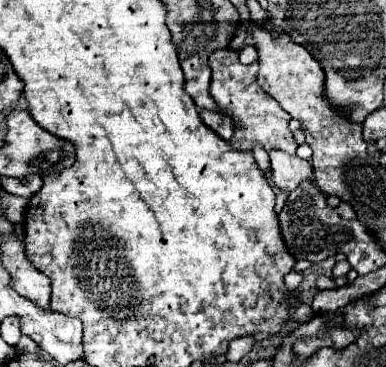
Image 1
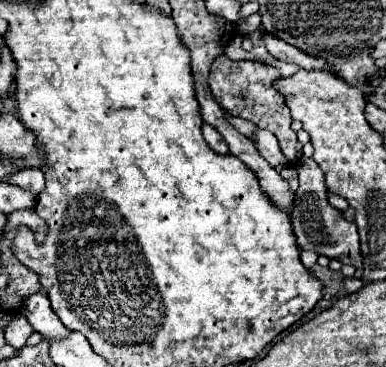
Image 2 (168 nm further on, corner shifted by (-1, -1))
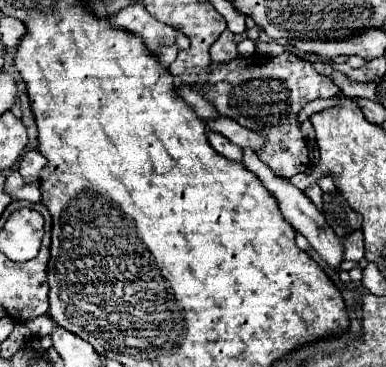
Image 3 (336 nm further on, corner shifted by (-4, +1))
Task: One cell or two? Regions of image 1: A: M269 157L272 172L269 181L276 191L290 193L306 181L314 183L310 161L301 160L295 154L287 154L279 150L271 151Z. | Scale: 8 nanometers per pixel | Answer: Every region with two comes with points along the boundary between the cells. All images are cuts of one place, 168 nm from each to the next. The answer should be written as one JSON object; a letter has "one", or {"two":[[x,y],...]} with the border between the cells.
{"A":"one"}

